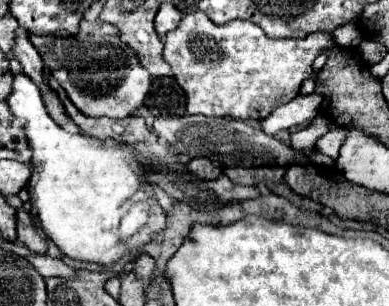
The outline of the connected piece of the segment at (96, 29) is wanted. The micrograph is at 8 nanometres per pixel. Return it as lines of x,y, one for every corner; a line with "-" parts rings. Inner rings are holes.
82,20
80,32
74,36
58,34
30,34
30,42
38,48
46,68
66,90
74,106
86,116
108,116
108,118
126,118
144,102
152,76
146,68
140,66
136,54
122,44
118,28
96,20
-
108,40
108,44
106,44

